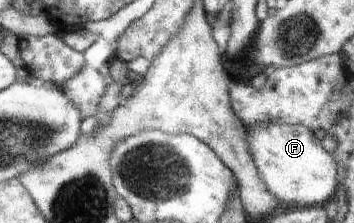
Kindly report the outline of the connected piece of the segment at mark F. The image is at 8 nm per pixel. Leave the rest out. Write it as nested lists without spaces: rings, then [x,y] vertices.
[[[246,123],[244,138],[268,192],[284,206],[314,207],[326,205],[335,195],[337,166],[314,133],[301,124]]]

